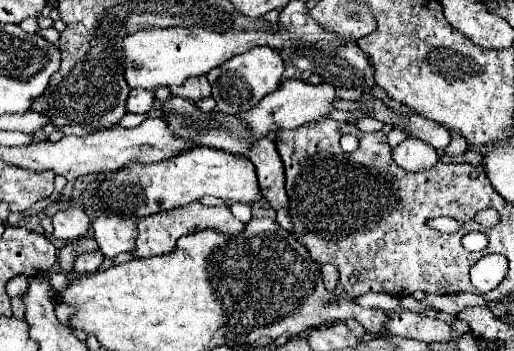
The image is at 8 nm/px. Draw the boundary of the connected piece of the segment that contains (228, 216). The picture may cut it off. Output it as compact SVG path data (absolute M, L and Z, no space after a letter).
M199 201L179 207L179 209L171 209L171 211L161 211L149 217L143 217L139 221L139 237L137 237L137 247L135 247L135 257L153 257L153 255L165 255L171 253L171 249L175 247L177 239L195 231L203 231L203 229L213 229L217 233L223 233L227 237L237 235L245 229L245 223L241 223L239 219L233 217L233 213L229 211L227 205L221 207L203 207Z

